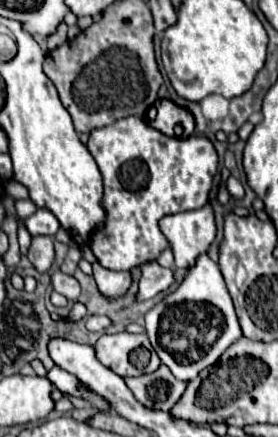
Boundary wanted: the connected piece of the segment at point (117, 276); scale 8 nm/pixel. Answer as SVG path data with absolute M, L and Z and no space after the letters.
M79 246L79 248L81 248L81 254L92 264L93 278L95 278L95 282L97 282L101 294L107 296L107 298L113 298L113 300L125 296L125 292L127 292L129 286L133 284L131 272L105 270L105 268L91 256L91 252L89 252L85 246Z

